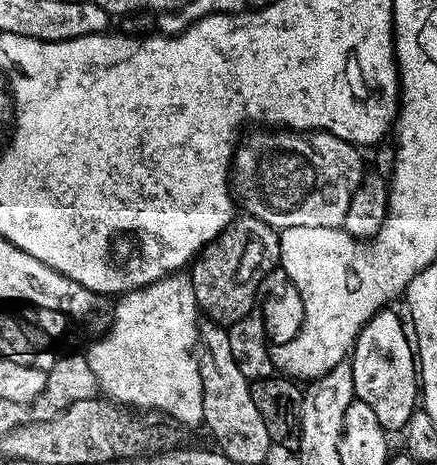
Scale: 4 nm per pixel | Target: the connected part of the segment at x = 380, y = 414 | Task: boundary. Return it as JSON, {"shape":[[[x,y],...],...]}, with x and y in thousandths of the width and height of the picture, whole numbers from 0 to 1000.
{"shape":[[[879,660],[842,686],[812,733],[799,774],[815,856],[854,882],[863,910],[872,910],[876,923],[920,927],[952,884],[963,854],[963,822],[954,809],[954,759],[934,701],[924,684],[920,690],[899,667]]]}

